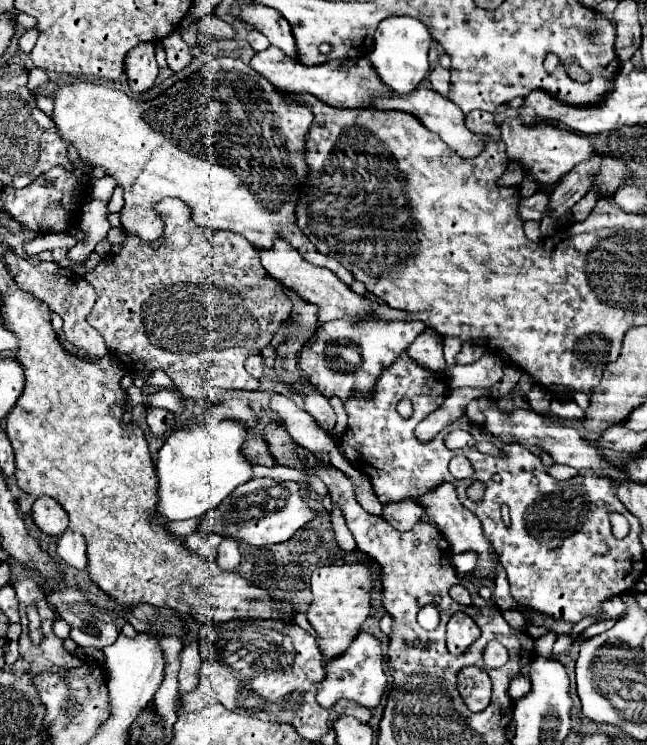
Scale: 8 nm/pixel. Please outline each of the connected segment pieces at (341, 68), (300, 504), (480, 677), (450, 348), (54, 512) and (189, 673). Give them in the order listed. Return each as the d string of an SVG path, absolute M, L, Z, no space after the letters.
M269 46L267 50L253 56L251 68L257 70L267 80L271 80L271 84L277 88L287 88L287 90L295 90L295 92L307 90L333 108L371 108L373 96L387 94L387 88L381 84L369 58L333 60L333 62L327 62L321 66L303 66L303 64L295 62L293 58L289 58L281 48Z
M253 478L231 492L217 508L201 516L195 532L217 534L221 538L231 538L235 542L245 542L249 546L271 546L289 540L299 528L303 528L315 516L307 506L303 490L295 482L281 482L269 478Z
M465 666L457 672L457 690L471 712L483 712L491 700L491 680L485 670Z
M445 338L445 340L443 340L443 348L445 348L447 366L453 366L453 364L455 364L455 356L457 356L457 352L461 350L461 344L457 342L457 338Z
M39 496L35 500L31 518L37 524L37 528L47 536L61 536L69 526L63 508L57 504L57 500L51 500L49 496Z
M197 642L187 644L179 654L181 666L179 666L179 692L189 692L199 682L199 670L201 670L201 654Z

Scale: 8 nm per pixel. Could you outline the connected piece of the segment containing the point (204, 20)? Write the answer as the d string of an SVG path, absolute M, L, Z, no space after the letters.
M213 12L201 16L201 18L197 20L197 26L199 26L199 32L201 32L203 36L211 38L211 40L221 40L221 38L223 38L223 40L229 40L229 38L235 36L233 28L231 28L227 22L219 20Z

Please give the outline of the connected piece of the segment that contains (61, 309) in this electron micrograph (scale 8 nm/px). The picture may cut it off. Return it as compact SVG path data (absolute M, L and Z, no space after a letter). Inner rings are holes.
M5 252L5 260L7 260L7 268L15 280L15 284L25 290L31 292L35 298L43 300L51 312L59 314L63 320L63 332L67 336L67 340L71 344L75 344L77 348L85 350L89 356L93 358L101 358L107 356L107 346L103 344L103 338L99 336L99 332L95 332L95 328L91 328L85 320L87 312L93 308L95 304L95 290L91 288L91 284L87 284L81 276L73 274L67 268L57 266L55 262L41 262L41 264L29 264L25 262L21 256L17 256L15 252Z

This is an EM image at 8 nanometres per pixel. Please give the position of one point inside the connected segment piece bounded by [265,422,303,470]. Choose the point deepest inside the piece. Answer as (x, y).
(283, 447)

